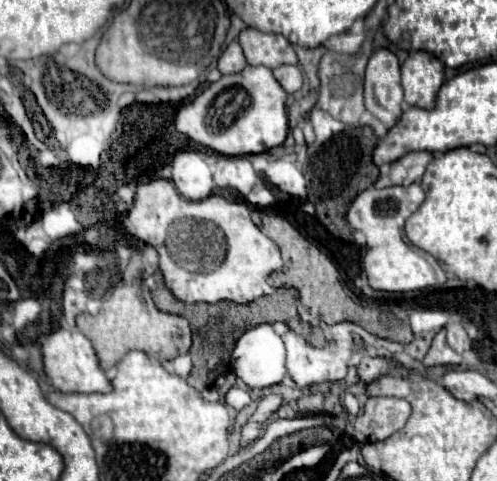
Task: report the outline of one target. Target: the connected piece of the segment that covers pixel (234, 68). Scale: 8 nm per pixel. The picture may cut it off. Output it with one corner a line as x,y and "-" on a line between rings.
233,39
233,41
227,45
227,49
221,53
221,57
219,57
219,71
221,71
223,75
227,75
227,73
237,73
237,71
241,71
245,65
247,65
247,61
245,61
245,57
243,57
241,45
239,45
237,39

